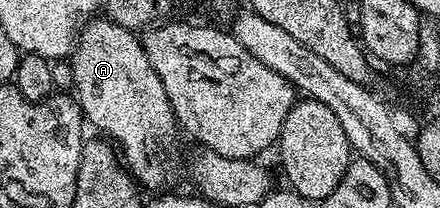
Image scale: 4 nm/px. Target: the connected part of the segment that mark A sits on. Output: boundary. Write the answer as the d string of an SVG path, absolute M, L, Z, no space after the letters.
M106 16L92 17L80 29L77 45L71 51L69 61L73 68L73 94L83 110L84 119L90 125L92 122L100 130L96 130L100 135L114 143L124 166L140 187L148 186L155 190L151 192L162 191L166 187L163 185L175 174L175 162L171 157L175 154L177 123L165 92L165 84L161 84L161 76L153 72L153 64L149 64L149 56L145 56L140 35L136 31L126 30Z

